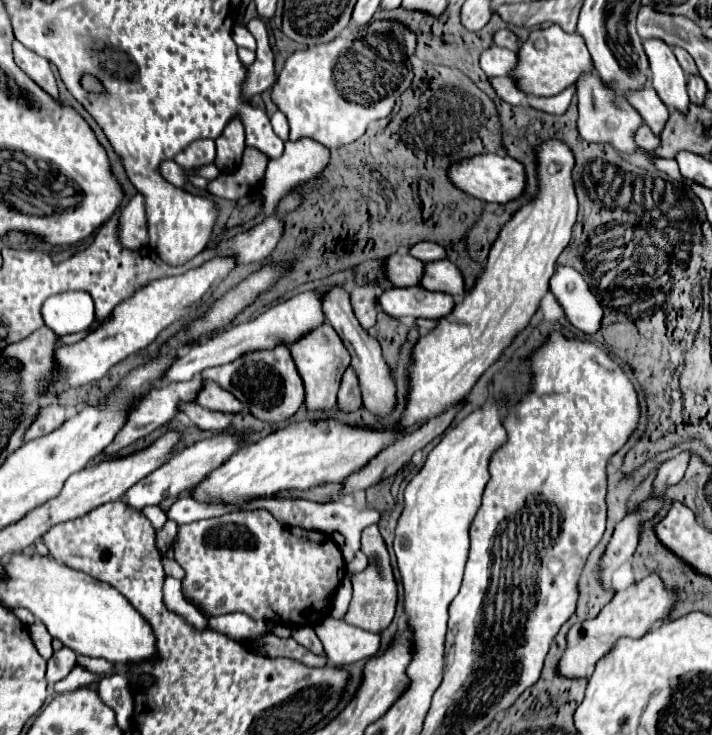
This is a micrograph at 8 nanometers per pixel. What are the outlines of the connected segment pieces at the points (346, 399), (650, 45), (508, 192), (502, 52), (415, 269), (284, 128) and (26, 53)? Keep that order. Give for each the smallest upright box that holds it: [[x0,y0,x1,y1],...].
[[338,368,356,412],[644,38,688,110],[452,154,526,204],[480,44,518,78],[386,256,424,286],[272,112,288,140],[16,42,58,96]]

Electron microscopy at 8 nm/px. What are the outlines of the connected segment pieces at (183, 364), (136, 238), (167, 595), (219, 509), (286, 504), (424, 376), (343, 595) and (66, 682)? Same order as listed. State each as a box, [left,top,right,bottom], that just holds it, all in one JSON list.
[[164,290,326,384],[118,194,148,250],[164,578,208,630],[166,496,240,524],[242,498,380,552],[400,140,578,430],[330,577,352,618],[56,664,104,694]]

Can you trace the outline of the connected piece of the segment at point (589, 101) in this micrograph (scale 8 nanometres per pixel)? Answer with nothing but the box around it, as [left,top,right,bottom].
[576,74,644,154]

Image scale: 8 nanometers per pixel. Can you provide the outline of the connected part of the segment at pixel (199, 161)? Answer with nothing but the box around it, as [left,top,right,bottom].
[174,140,214,170]

